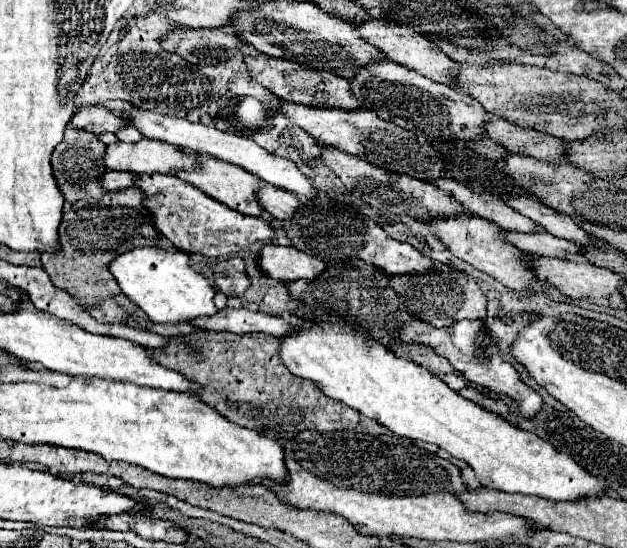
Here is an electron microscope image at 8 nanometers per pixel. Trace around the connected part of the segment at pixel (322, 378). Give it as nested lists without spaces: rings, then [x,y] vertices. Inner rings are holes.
[[[305,321],[299,333],[283,339],[281,359],[293,375],[315,381],[327,397],[343,401],[365,417],[379,421],[395,435],[435,443],[449,455],[463,459],[487,489],[573,503],[601,497],[609,491],[605,479],[589,475],[589,471],[573,463],[569,455],[559,453],[545,439],[461,397],[413,361],[397,357],[379,343],[365,345],[363,339],[361,333],[353,333],[347,327]]]

